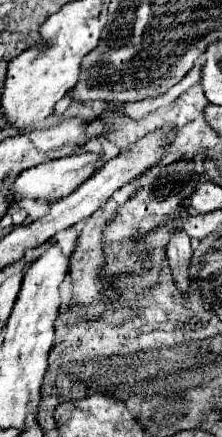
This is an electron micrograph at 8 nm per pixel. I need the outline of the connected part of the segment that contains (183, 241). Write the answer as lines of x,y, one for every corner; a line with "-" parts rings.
170,231
170,245
168,245
168,261
172,267
172,277
178,291
188,293
190,287
190,265
192,265
192,247
190,239
184,231

